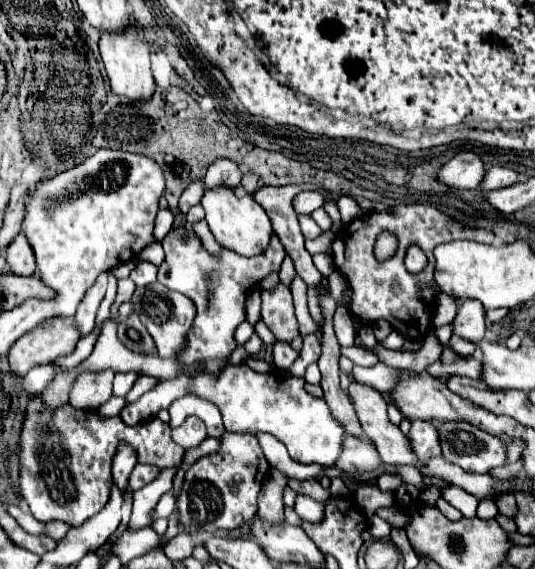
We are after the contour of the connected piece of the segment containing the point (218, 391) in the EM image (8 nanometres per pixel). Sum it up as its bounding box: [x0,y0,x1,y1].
[120,366,346,466]

